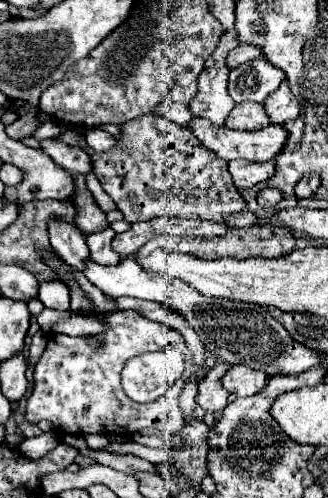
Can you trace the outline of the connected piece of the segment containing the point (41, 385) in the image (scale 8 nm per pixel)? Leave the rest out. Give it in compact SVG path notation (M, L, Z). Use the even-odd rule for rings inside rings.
M120 310L108 314L96 314L98 318L108 320L108 332L98 334L102 348L94 348L84 338L72 338L64 334L54 334L48 338L46 350L42 358L36 362L34 370L34 390L26 400L24 418L30 424L38 424L40 420L52 422L52 426L62 434L102 434L102 426L120 436L132 436L142 428L158 428L162 432L180 432L184 426L184 416L178 408L178 396L182 392L184 382L196 370L192 366L192 354L188 352L184 338L172 326L154 322L144 318L134 310ZM164 348L176 348L184 352L186 370L182 378L168 390L158 402L138 404L130 400L120 384L120 372L130 356L138 356L144 352L158 352Z

